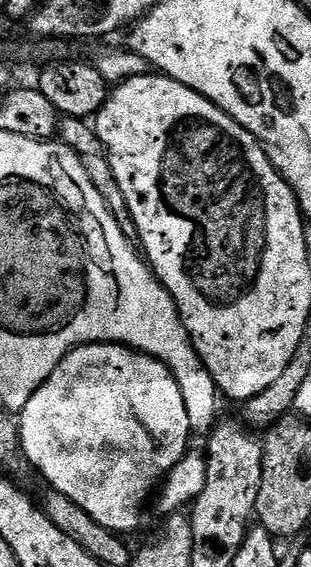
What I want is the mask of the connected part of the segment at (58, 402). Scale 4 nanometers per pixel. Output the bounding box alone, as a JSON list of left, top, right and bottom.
[19,342,191,536]

